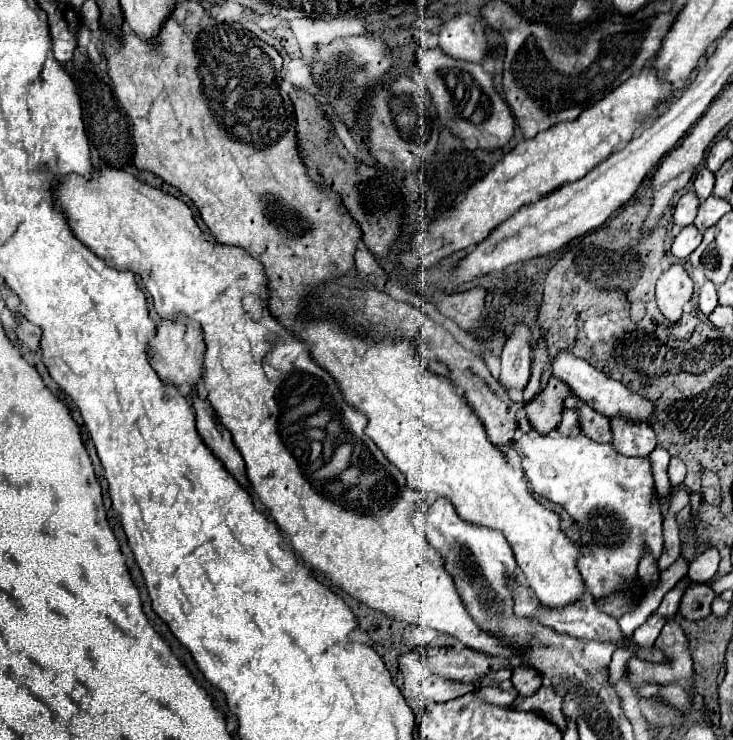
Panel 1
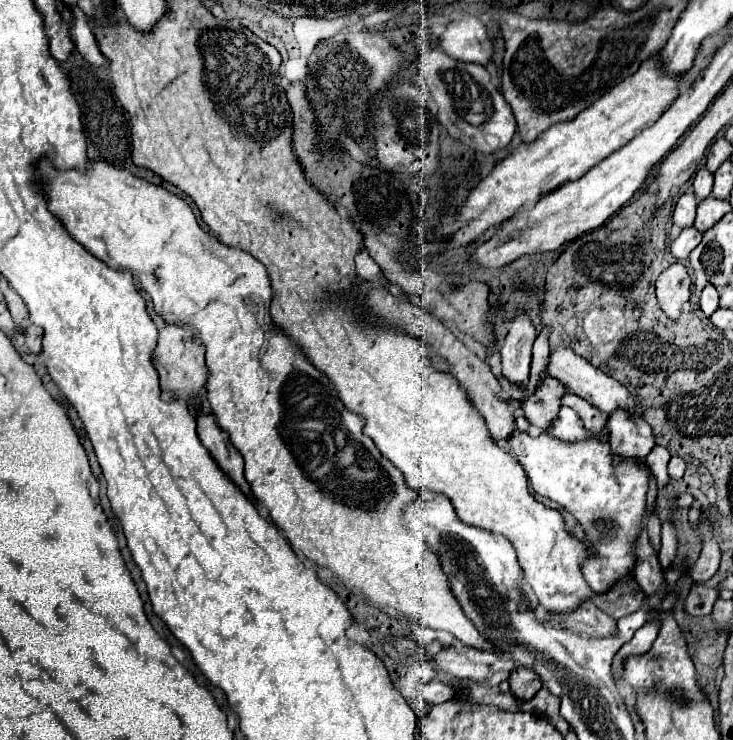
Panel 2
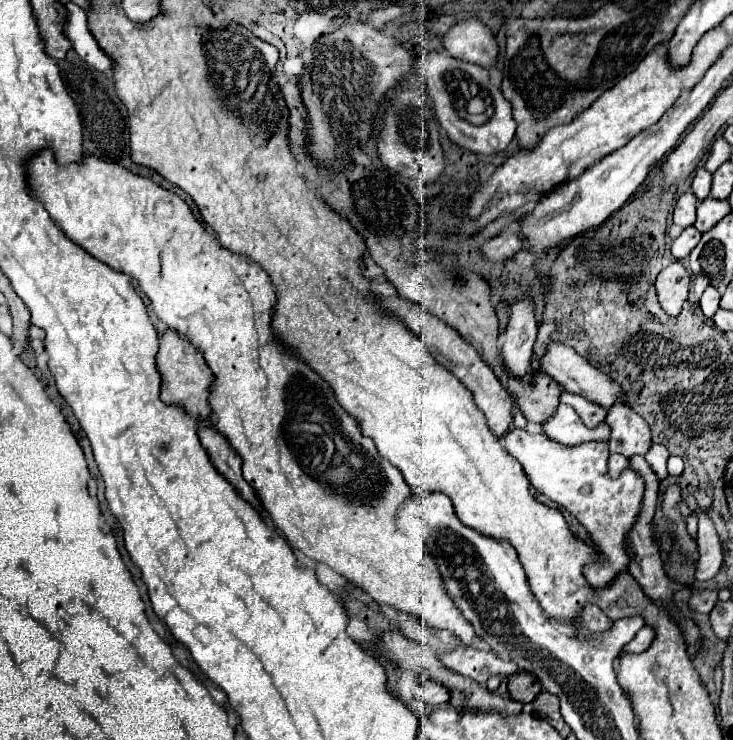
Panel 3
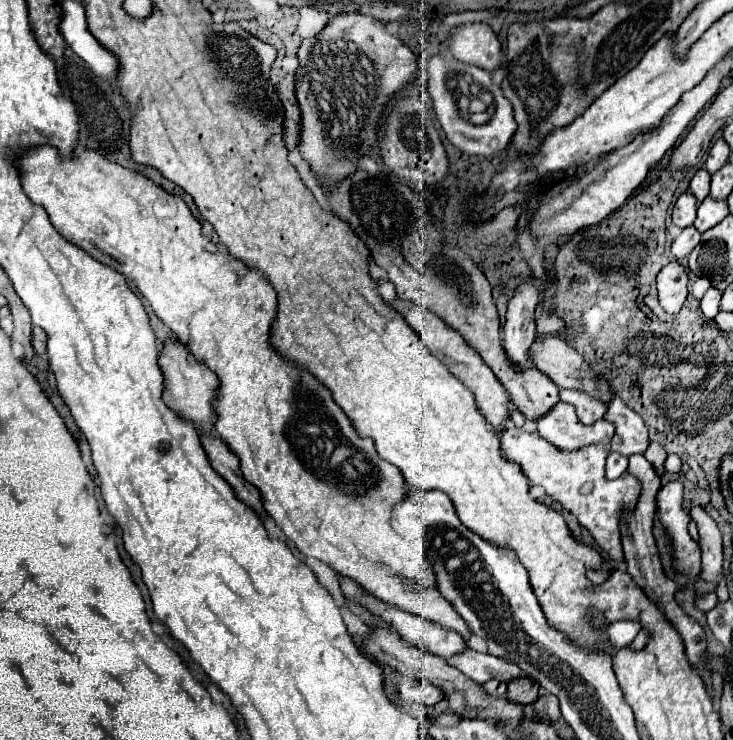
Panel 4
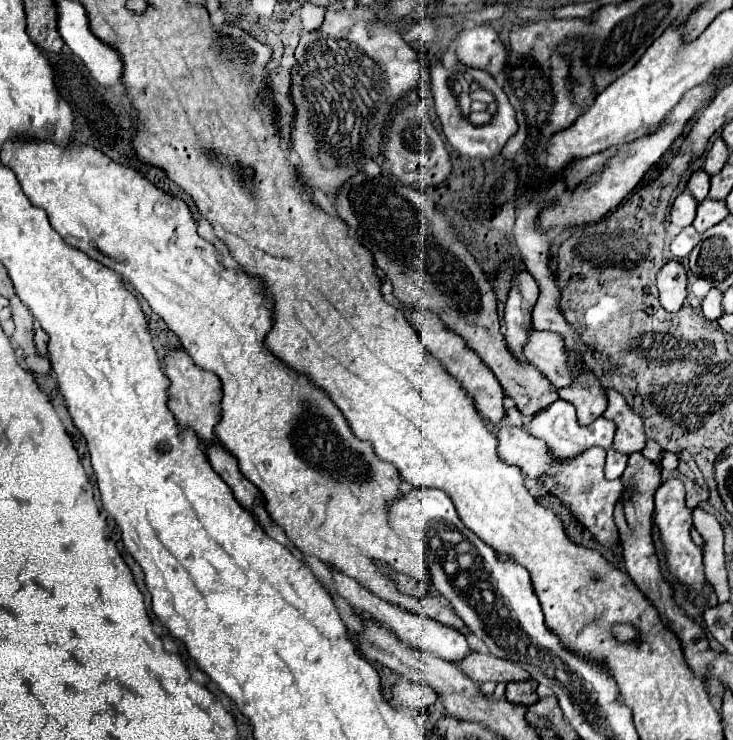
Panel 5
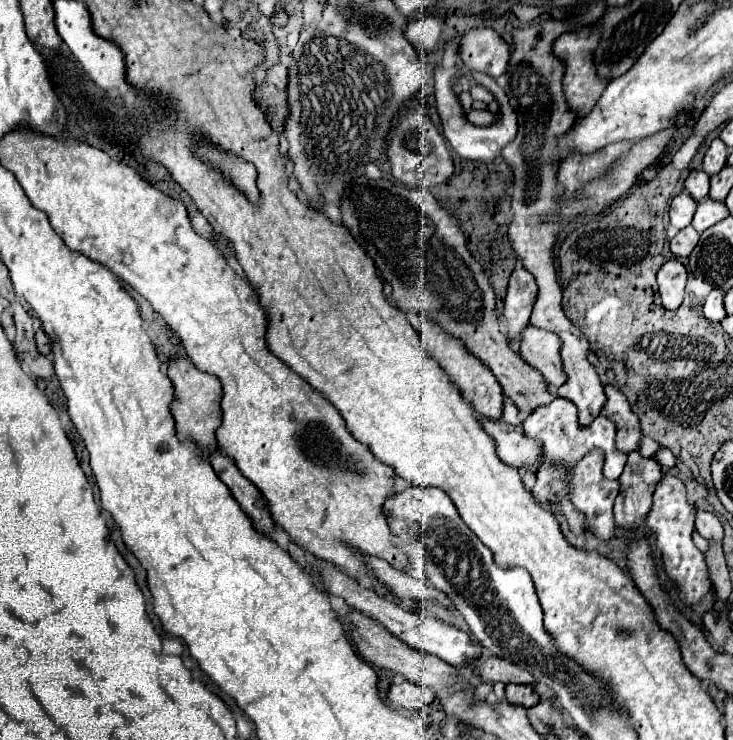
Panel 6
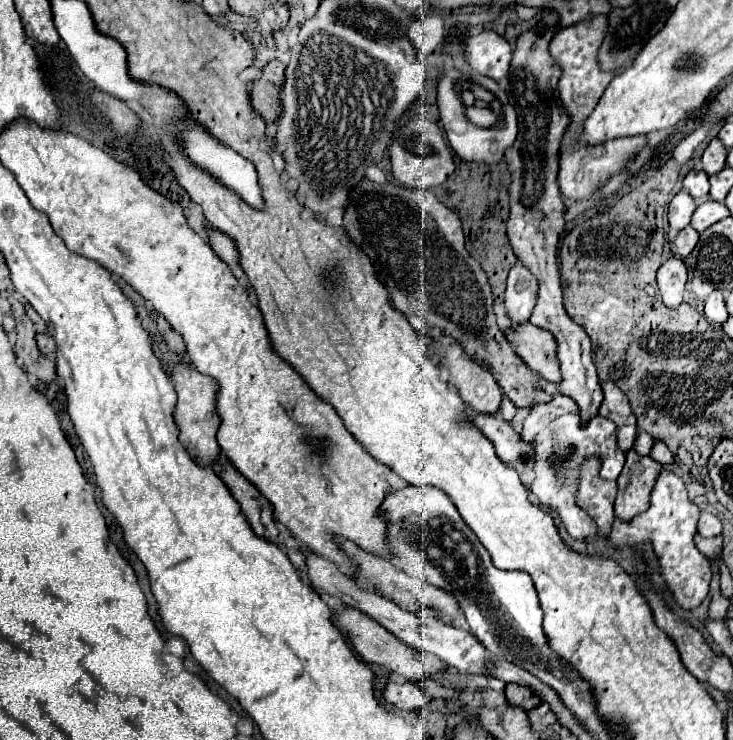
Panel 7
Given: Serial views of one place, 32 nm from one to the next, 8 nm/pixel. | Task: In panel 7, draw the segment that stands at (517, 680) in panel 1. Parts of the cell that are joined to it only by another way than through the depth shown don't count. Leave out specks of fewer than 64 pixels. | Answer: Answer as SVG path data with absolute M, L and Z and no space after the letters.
M506 684L506 700L510 706L522 708L526 712L530 712L532 708L536 708L542 702L540 696L536 696L530 688L518 686L518 684Z

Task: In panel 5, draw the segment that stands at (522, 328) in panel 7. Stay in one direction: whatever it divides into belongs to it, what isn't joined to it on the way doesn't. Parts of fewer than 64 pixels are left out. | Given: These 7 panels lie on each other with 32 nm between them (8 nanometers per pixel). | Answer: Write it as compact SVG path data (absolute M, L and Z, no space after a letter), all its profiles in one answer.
M528 332L528 342L524 344L524 358L528 364L536 366L556 388L570 384L570 368L564 352L564 342L554 332Z

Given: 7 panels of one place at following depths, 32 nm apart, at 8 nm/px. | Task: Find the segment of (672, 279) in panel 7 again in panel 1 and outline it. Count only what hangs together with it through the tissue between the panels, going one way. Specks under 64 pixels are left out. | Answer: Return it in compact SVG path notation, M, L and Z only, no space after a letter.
M672 264L656 282L656 302L660 312L676 322L682 316L682 306L692 296L692 278L686 274L682 264Z

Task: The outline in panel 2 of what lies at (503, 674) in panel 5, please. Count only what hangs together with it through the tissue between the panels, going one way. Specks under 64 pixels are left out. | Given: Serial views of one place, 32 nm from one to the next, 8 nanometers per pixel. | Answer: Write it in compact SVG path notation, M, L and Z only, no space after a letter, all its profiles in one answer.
M460 644L438 652L434 656L434 660L436 660L440 672L446 672L456 678L476 680L478 684L486 682L486 678L498 670L514 672L514 666L516 666L512 660L502 660L494 652L460 646Z

